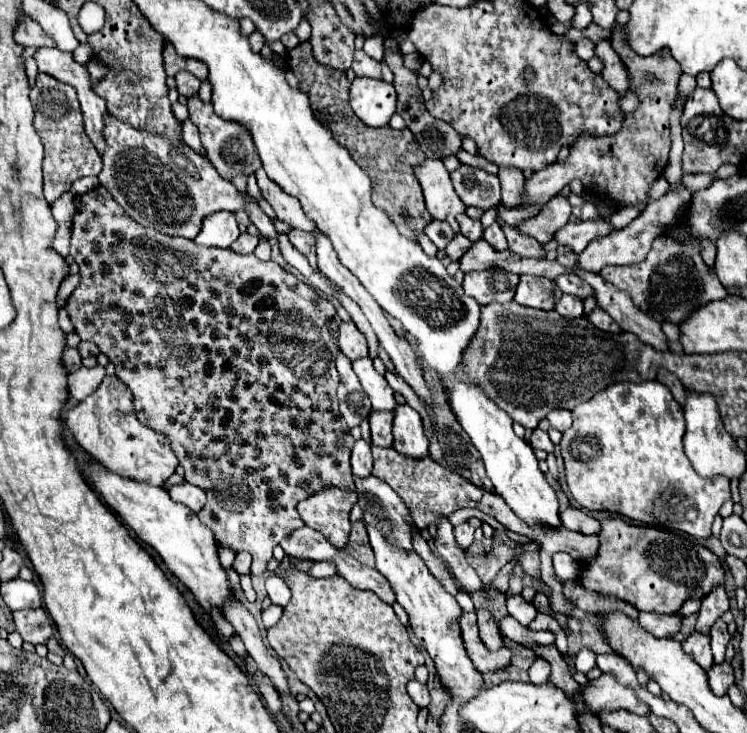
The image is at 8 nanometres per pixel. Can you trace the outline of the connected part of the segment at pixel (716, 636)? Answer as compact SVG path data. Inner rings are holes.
M716 620L716 624L710 630L710 638L712 638L712 652L714 652L714 664L722 664L724 662L724 652L726 646L730 642L730 634L726 630L726 624L722 620Z

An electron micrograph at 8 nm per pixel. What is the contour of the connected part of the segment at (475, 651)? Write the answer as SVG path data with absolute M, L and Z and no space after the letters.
M462 614L460 618L460 626L462 626L462 638L468 650L468 656L472 656L472 662L476 664L476 668L482 674L492 674L492 672L500 672L504 668L510 666L510 658L512 652L508 648L500 648L500 652L490 652L484 642L478 636L476 630L476 614Z

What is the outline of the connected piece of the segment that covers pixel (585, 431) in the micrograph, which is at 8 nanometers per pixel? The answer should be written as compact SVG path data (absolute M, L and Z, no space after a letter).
M656 380L642 384L616 382L600 394L578 404L572 410L574 422L562 432L560 452L566 468L566 484L574 500L586 510L608 510L628 516L636 522L682 530L694 538L708 538L714 516L720 506L730 500L728 478L700 478L682 450L684 414L682 406L672 398L670 390Z

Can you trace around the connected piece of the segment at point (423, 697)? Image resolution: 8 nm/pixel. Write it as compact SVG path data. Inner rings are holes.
M416 680L408 682L408 694L410 698L418 704L418 706L428 706L430 704L430 694L428 694L428 688Z

